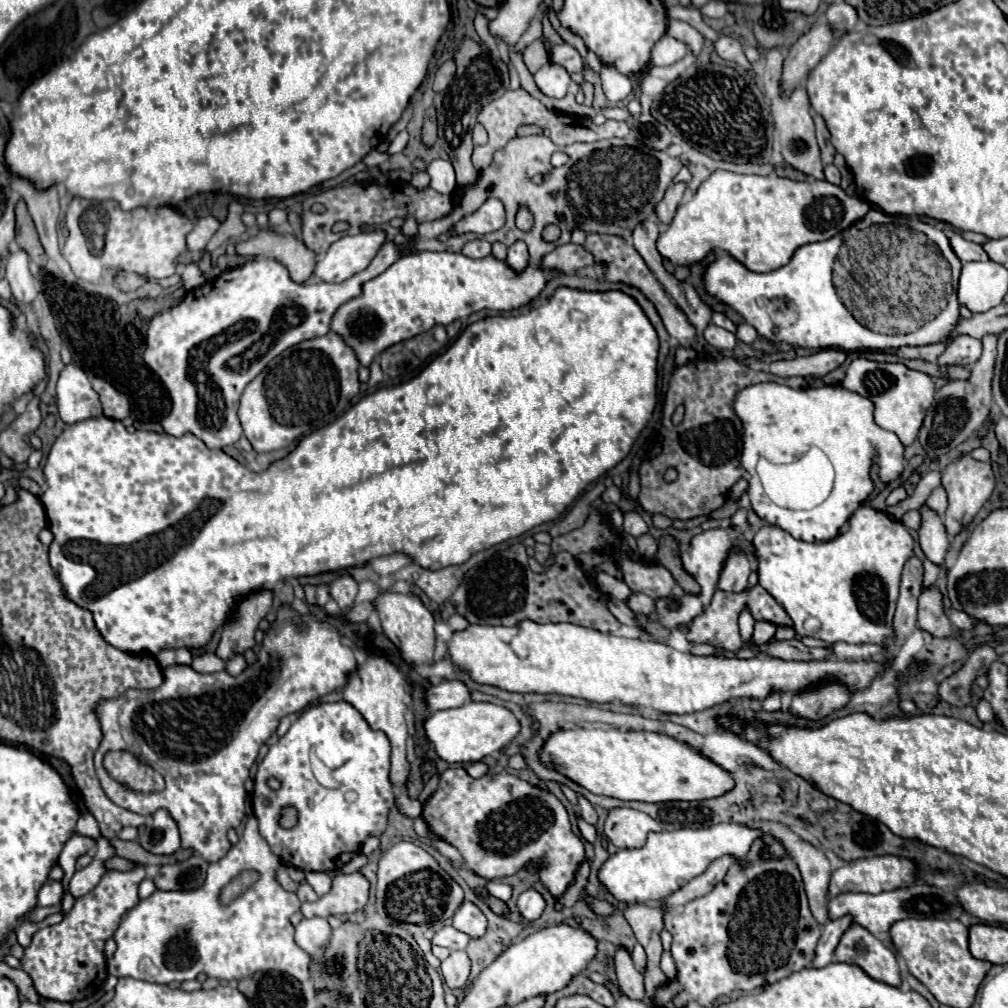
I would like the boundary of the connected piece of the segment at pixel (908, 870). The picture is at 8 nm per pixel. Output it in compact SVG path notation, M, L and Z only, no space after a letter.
M894 855L856 859L832 871L828 895L836 897L848 891L882 893L914 883L914 863Z

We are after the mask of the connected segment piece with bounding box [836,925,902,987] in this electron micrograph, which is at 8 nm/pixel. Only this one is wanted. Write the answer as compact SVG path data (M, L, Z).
M852 925L836 947L836 961L862 967L872 979L900 987L900 969L894 953L860 925Z

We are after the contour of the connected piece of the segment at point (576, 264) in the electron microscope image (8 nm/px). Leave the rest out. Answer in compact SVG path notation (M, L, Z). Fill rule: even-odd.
M560 245L552 253L546 253L540 261L544 271L560 271L560 273L580 273L582 269L594 265L594 257L582 245Z

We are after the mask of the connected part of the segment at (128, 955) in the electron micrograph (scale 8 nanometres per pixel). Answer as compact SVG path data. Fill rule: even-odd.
M254 815L248 817L242 837L238 843L216 863L210 863L208 877L200 885L200 889L182 889L182 891L160 891L156 889L148 899L142 899L136 907L132 907L120 927L114 933L114 941L118 945L114 957L108 961L110 975L118 977L132 977L150 983L168 985L170 981L186 981L196 979L198 973L206 973L208 977L216 977L220 981L230 979L244 979L256 971L282 971L298 981L306 981L310 977L310 963L312 957L302 951L294 941L294 927L290 917L300 909L300 899L296 893L284 891L276 881L276 871L282 867L282 861L270 851L268 843L258 833L258 821ZM242 871L258 871L260 881L250 885L240 897L232 903L220 903L220 891L226 887L234 877Z

